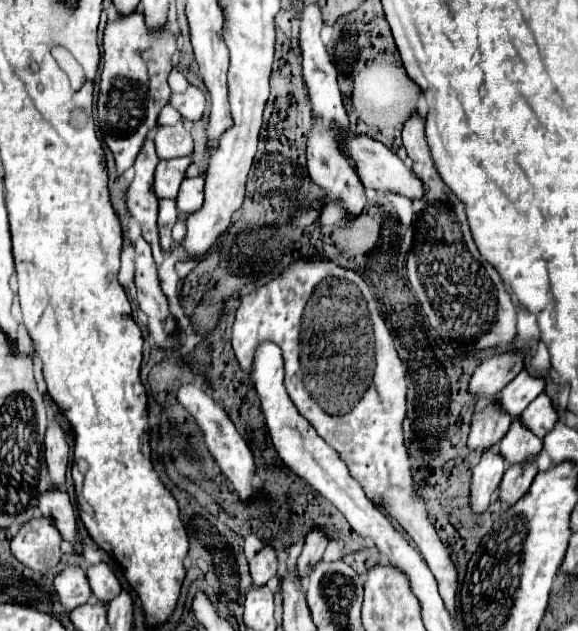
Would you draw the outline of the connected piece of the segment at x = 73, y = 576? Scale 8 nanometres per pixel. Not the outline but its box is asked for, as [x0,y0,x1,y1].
[55,565,91,611]

